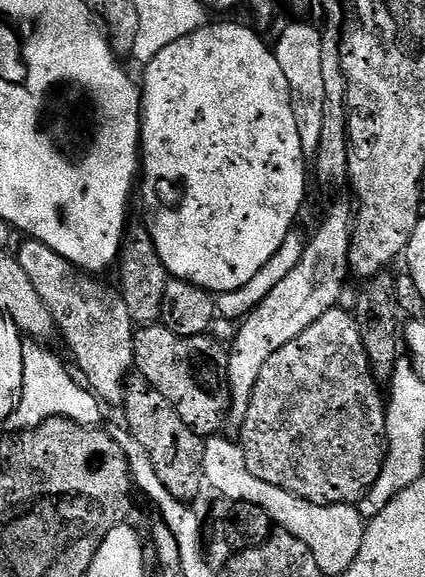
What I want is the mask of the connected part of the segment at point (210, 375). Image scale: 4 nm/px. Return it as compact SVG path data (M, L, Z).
M143 325L134 334L134 369L188 423L193 433L214 435L228 421L230 380L226 359L228 353L221 340L210 335L181 337L165 325Z

